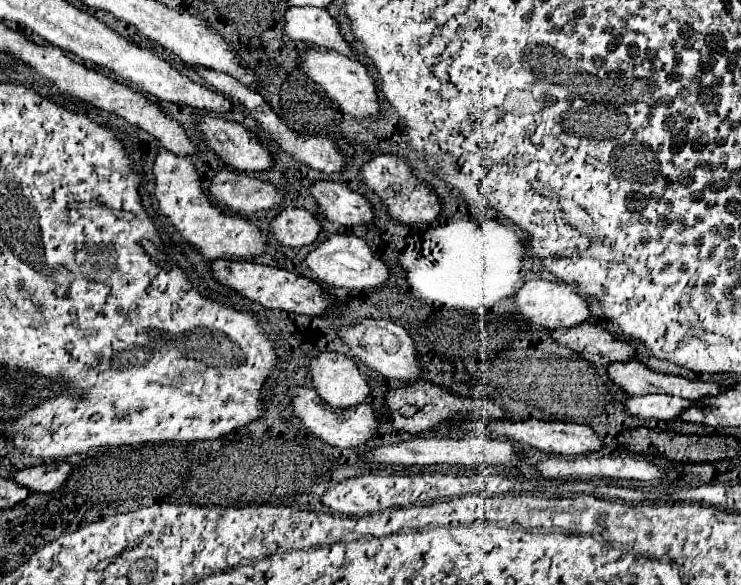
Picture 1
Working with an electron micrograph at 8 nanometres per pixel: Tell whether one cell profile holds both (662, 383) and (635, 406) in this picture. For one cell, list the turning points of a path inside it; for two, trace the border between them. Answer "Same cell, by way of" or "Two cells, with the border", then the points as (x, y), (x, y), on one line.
Two cells, with the border (632, 397), (647, 396), (649, 394), (669, 394), (670, 396), (680, 396), (681, 398), (691, 399), (695, 402), (698, 399), (702, 399)

